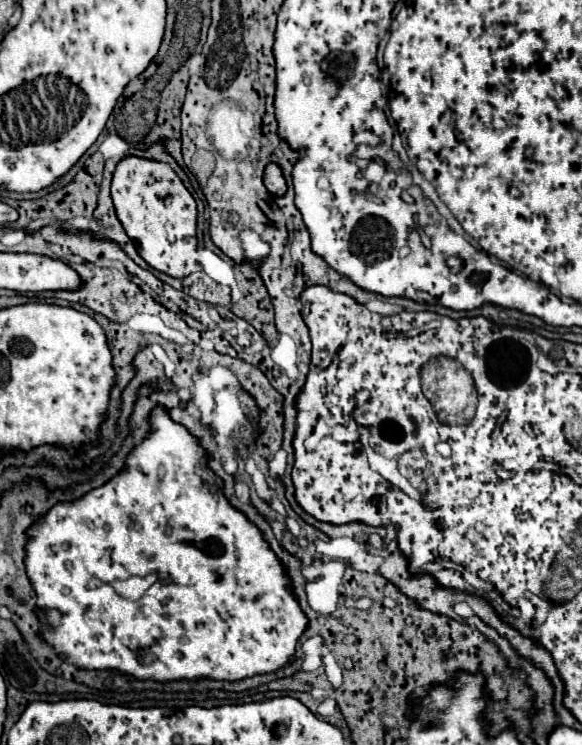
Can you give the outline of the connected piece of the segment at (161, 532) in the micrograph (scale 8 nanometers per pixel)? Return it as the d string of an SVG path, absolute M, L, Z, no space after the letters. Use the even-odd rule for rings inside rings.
M156 405L150 415L150 431L148 435L142 439L140 445L136 445L124 463L124 469L120 473L116 473L110 481L106 481L102 487L90 489L84 497L74 499L74 501L60 501L56 503L46 515L38 517L30 529L26 531L28 541L24 547L24 565L26 565L26 573L28 579L34 587L36 593L36 609L38 611L60 611L62 619L60 619L60 627L56 631L46 631L40 633L42 639L62 657L66 659L72 667L76 669L96 669L96 671L118 671L122 675L132 675L136 679L142 681L158 681L158 683L168 683L168 681L196 681L196 679L214 679L214 681L242 681L246 677L254 677L254 675L266 675L266 673L274 673L282 667L286 667L288 663L294 661L296 657L296 643L302 637L302 633L308 629L308 617L302 611L298 597L292 591L292 579L286 571L286 567L280 563L280 559L276 557L276 553L272 551L270 543L264 541L260 529L246 519L246 515L242 511L238 511L236 507L230 505L228 497L222 493L220 487L216 485L208 485L202 475L196 473L196 467L204 467L206 459L204 459L204 449L200 447L200 441L182 425L172 421L168 409L164 405ZM150 573L156 573L158 579L156 583L146 591L146 595L138 601L128 601L124 597L120 597L112 585L102 585L98 589L88 589L88 581L90 577L98 577L104 583L112 583L116 579L128 579L128 577L146 577ZM138 653L150 653L152 661L144 663L142 659L138 659Z

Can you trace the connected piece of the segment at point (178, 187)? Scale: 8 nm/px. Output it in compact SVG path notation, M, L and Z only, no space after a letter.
M126 157L118 163L112 179L116 215L130 239L136 241L140 257L170 277L186 277L196 267L196 201L178 175L164 163Z

